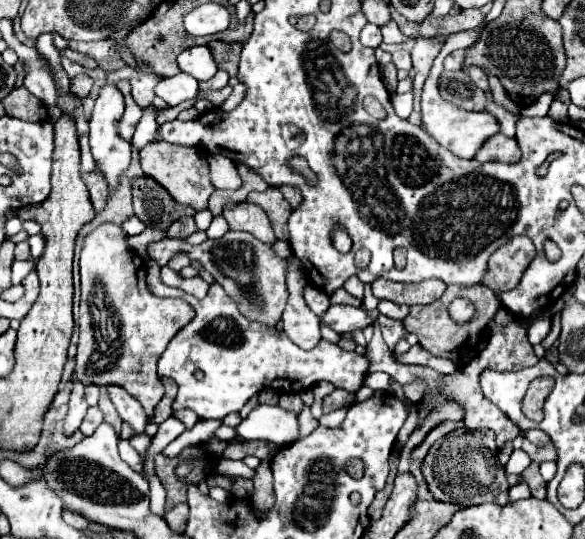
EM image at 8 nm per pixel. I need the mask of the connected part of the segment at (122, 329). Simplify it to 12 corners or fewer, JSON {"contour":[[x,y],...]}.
{"contour":[[114,223],[80,253],[82,385],[120,385],[152,419],[156,363],[192,321],[148,291]]}

